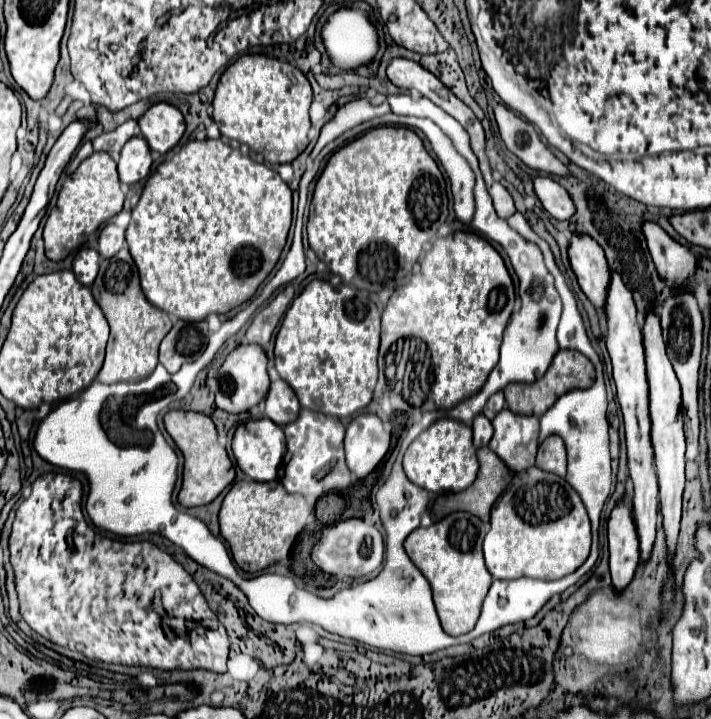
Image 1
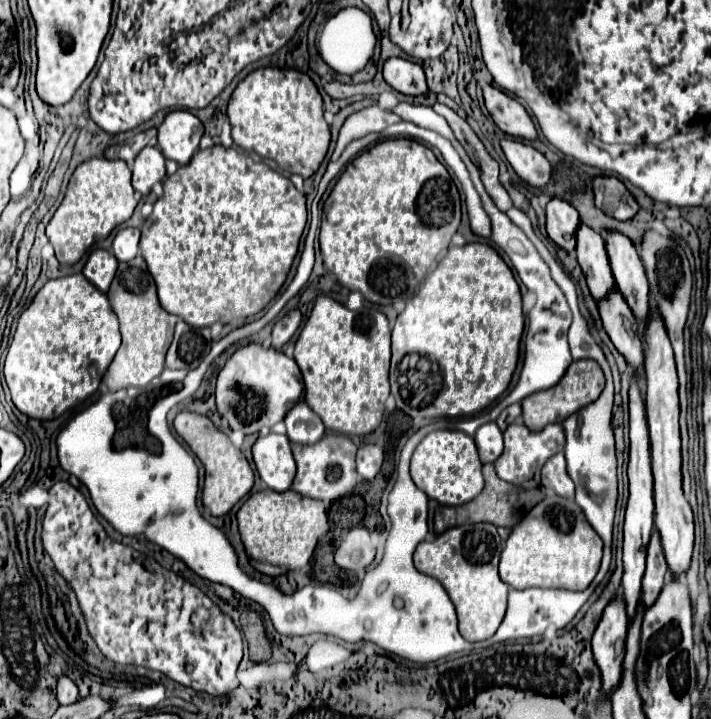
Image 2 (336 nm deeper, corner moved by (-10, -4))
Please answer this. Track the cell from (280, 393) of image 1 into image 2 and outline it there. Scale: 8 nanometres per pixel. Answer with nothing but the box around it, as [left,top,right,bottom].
[284,401,326,445]

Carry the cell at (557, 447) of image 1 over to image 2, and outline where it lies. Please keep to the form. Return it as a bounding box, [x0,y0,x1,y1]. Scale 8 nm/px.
[542,453,574,497]

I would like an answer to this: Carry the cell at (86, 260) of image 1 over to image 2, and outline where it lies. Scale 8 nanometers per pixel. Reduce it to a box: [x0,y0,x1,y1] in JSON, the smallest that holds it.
[82,249,118,293]

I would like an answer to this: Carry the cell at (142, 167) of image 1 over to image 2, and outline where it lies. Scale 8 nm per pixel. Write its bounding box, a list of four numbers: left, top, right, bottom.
[132,147,166,195]

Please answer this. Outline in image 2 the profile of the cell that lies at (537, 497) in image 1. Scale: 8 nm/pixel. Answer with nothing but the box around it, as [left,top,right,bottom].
[500,491,602,591]

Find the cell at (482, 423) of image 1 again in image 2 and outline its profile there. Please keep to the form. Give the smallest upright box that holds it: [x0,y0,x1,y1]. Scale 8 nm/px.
[474,421,504,463]

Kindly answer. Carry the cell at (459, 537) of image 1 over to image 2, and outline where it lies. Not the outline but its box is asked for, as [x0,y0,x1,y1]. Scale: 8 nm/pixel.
[416,523,508,641]

